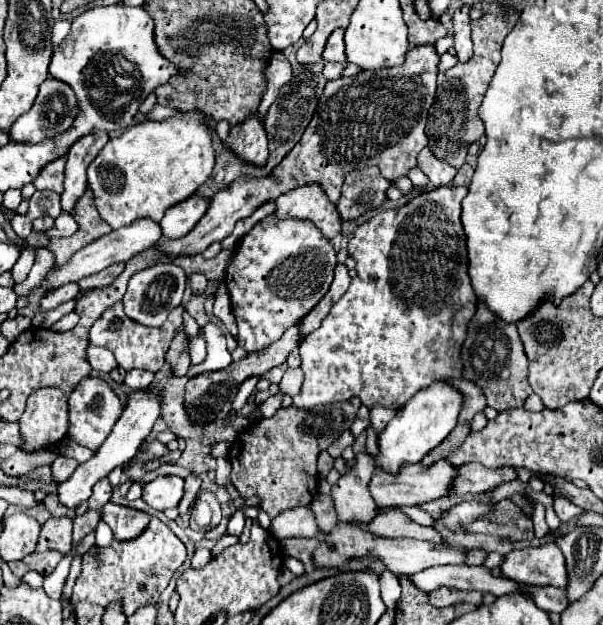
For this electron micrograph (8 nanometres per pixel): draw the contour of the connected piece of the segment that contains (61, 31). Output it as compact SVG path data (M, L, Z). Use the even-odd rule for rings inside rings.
M61 20L55 22L51 36L53 50L59 47L59 45L69 34L70 30L71 23L69 21Z

